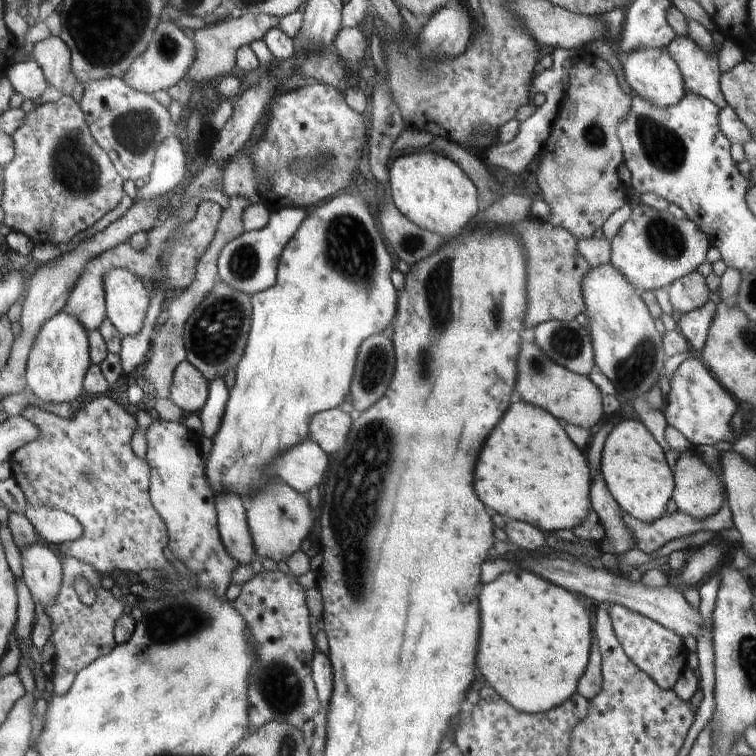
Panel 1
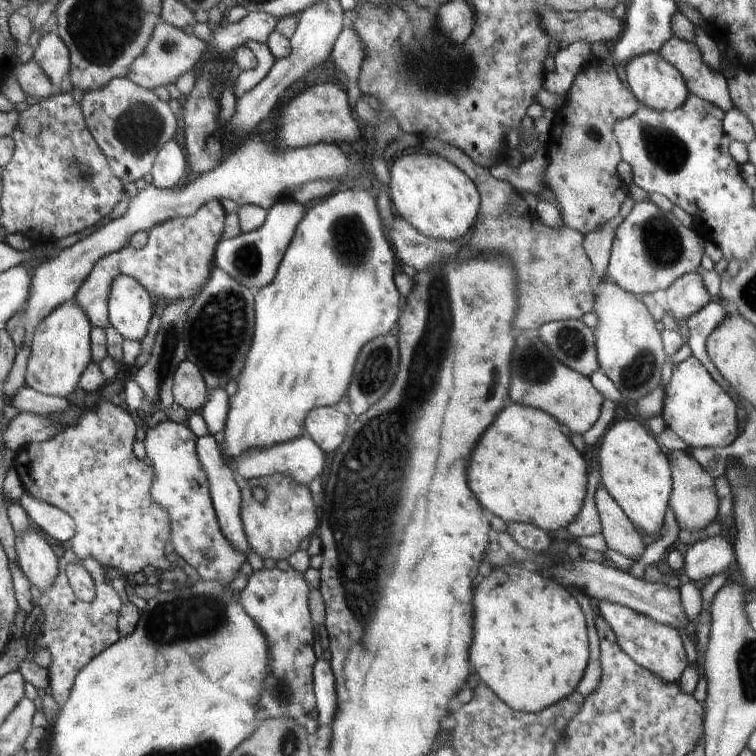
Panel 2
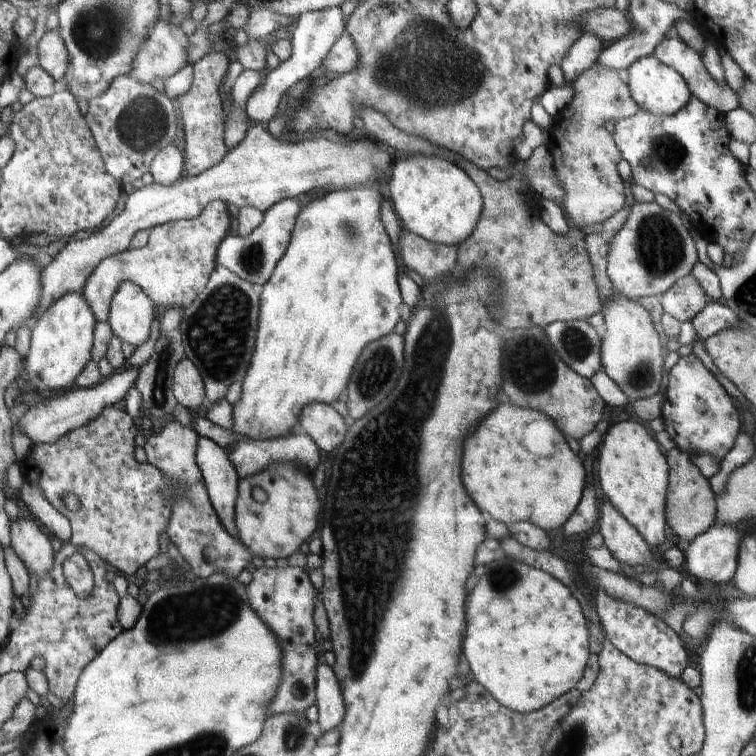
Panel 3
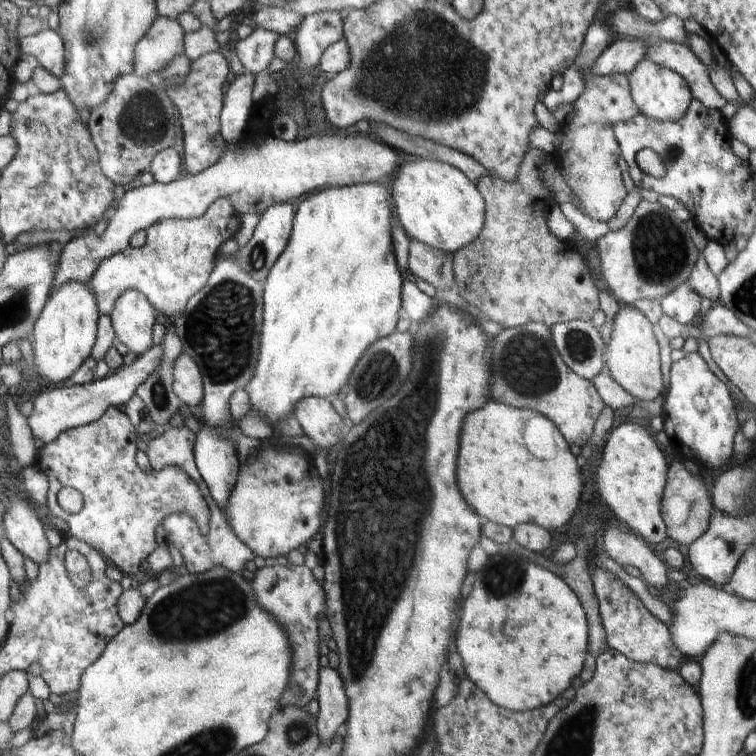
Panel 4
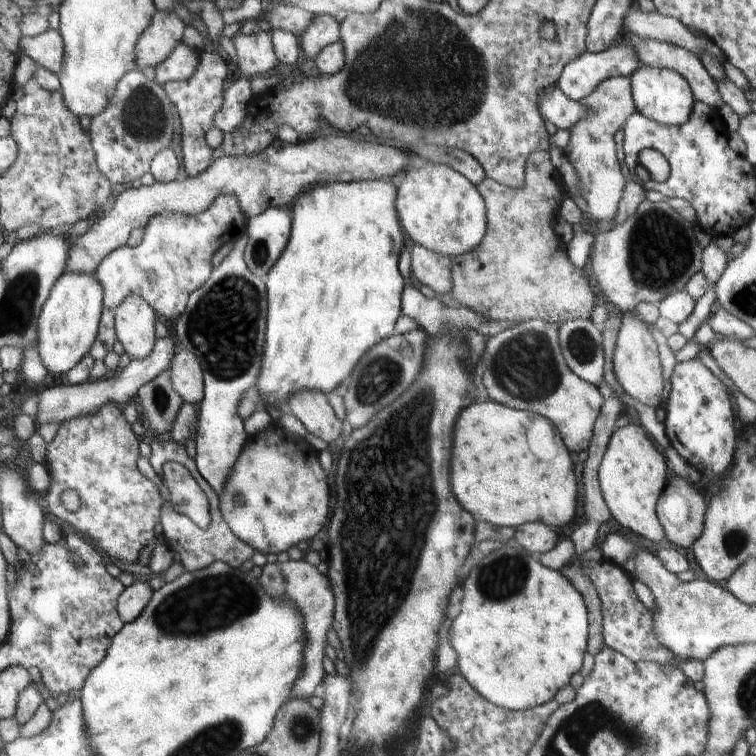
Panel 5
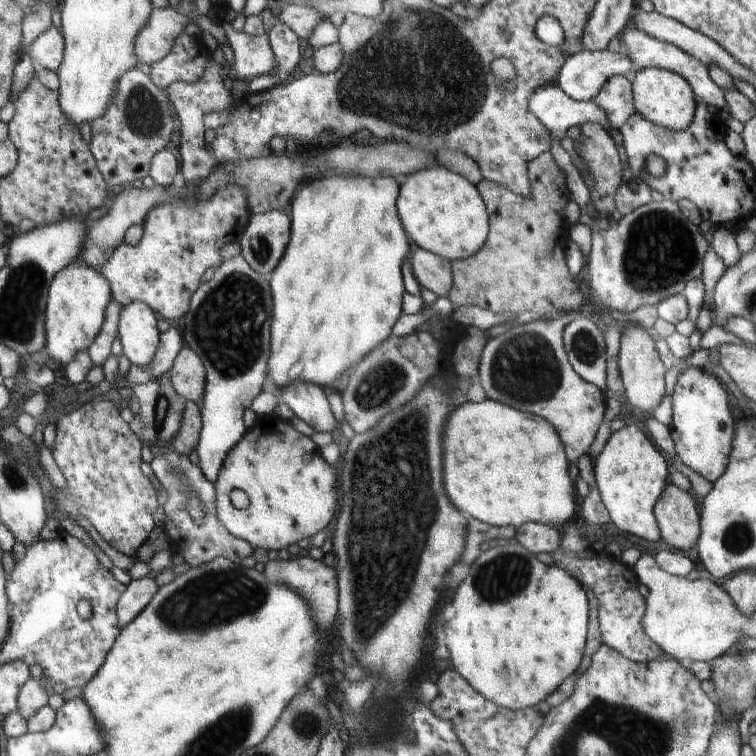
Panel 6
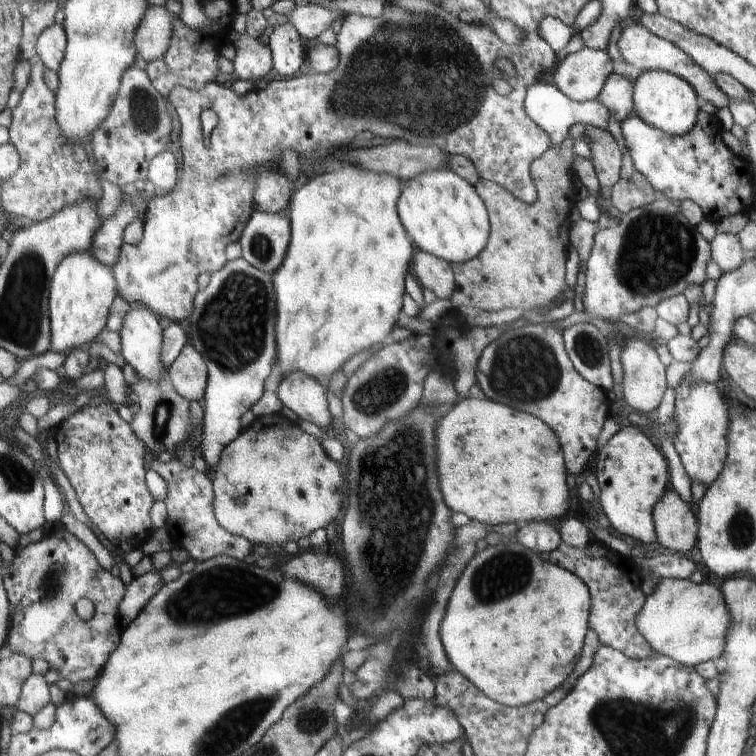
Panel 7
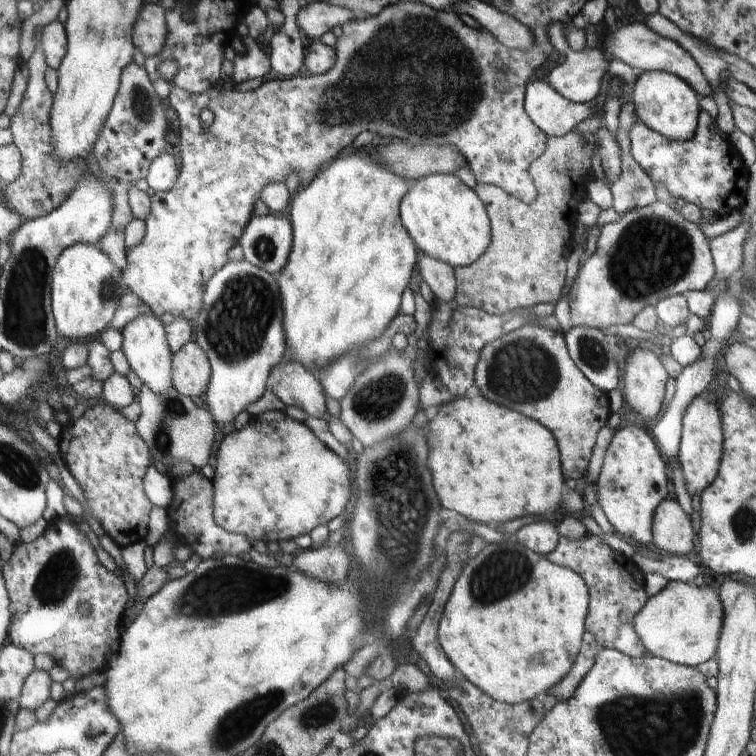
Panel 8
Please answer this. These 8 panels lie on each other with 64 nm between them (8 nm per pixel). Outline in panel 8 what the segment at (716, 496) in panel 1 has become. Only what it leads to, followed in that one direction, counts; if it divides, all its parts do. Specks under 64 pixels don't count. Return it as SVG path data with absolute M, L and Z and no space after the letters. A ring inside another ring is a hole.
M674 496L666 498L658 506L653 520L653 543L668 554L684 557L694 548L694 532L690 520Z

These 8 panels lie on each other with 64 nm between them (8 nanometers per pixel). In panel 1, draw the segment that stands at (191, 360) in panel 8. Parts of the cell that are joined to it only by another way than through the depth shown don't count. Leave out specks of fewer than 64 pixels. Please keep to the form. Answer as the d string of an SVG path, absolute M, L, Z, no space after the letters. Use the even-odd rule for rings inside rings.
M182 362L170 386L170 401L184 414L200 413L209 399L209 381L190 362Z

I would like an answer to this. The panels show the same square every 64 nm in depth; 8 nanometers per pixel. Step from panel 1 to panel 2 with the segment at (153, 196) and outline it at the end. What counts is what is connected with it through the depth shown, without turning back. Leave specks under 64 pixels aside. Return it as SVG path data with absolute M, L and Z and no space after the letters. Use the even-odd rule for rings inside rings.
M175 142L167 143L157 154L152 169L153 184L162 189L174 189L186 171L186 158Z

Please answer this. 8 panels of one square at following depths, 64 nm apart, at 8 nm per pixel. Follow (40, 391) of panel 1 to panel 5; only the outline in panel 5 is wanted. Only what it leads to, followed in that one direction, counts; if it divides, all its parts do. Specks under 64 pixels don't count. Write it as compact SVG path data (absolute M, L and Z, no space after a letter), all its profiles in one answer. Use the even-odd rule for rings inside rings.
M68 272L58 280L38 324L40 340L37 349L49 373L68 376L90 354L102 330L105 298L106 288L97 274Z

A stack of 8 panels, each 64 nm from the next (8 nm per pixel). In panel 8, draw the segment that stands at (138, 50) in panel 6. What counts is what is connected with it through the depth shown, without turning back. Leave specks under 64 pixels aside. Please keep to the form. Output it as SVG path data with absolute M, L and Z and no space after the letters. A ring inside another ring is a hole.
M144 4L140 18L132 31L135 48L138 48L146 58L156 56L164 50L167 34L166 10L162 4Z

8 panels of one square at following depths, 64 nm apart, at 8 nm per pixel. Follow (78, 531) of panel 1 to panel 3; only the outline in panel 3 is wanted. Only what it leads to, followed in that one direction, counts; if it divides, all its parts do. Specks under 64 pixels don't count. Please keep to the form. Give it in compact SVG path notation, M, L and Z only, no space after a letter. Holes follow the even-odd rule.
M26 478L21 495L32 514L44 526L47 526L53 532L53 535L60 538L63 543L71 543L73 538L71 521L54 507L39 483L30 482Z

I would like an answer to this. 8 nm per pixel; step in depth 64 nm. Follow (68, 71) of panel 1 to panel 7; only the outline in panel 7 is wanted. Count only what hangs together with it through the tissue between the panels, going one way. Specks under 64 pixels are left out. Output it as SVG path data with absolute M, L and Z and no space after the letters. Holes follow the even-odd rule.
M55 24L45 30L38 42L38 56L48 69L59 72L69 46L65 25Z

